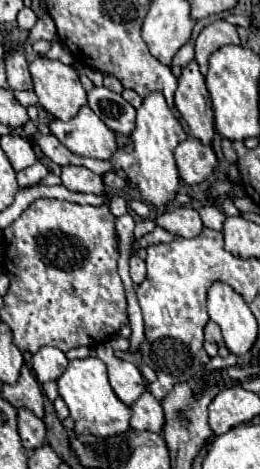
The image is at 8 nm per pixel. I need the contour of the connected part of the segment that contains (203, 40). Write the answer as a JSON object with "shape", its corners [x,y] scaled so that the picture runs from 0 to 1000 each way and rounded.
{"shape":[[[835,41],[819,49],[804,49],[758,79],[750,87],[750,130],[765,134],[773,156],[788,160],[796,151],[796,126],[812,113],[827,113],[835,104],[850,104],[858,96],[912,96],[919,92],[919,75],[904,66],[904,53],[873,49],[865,41]]]}

